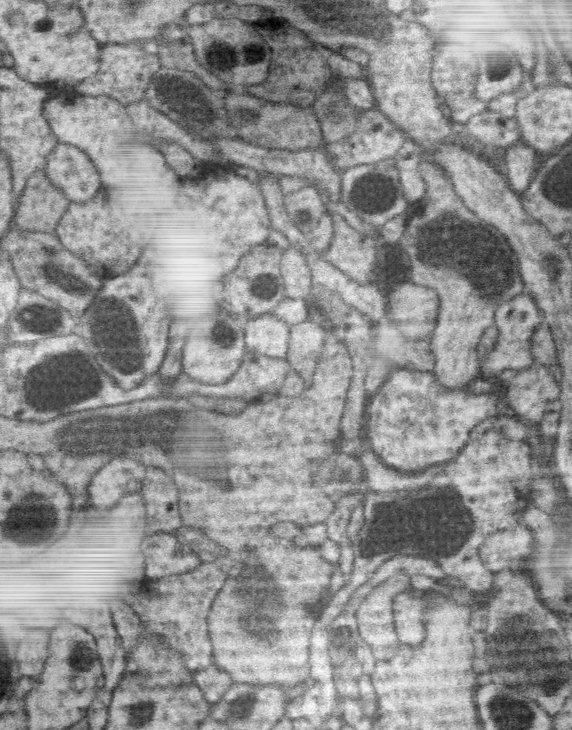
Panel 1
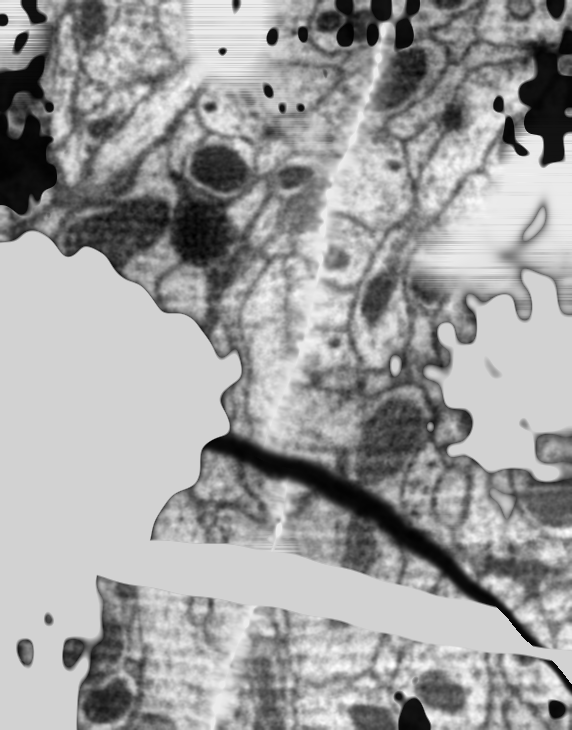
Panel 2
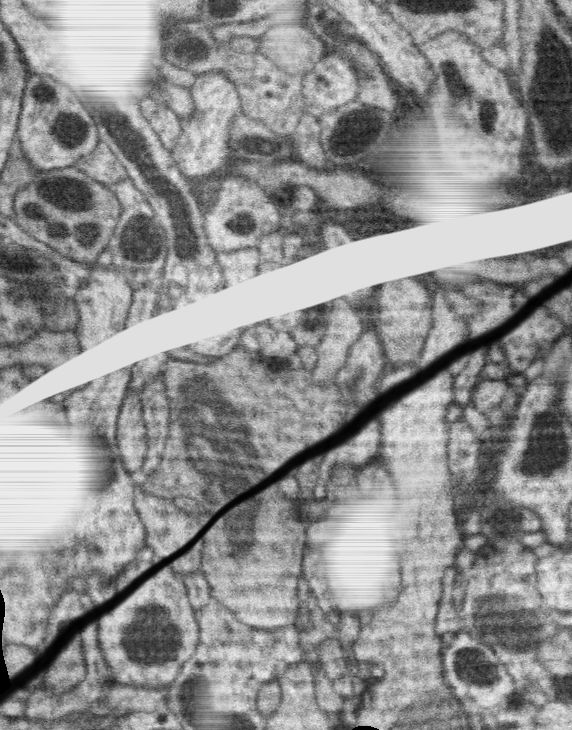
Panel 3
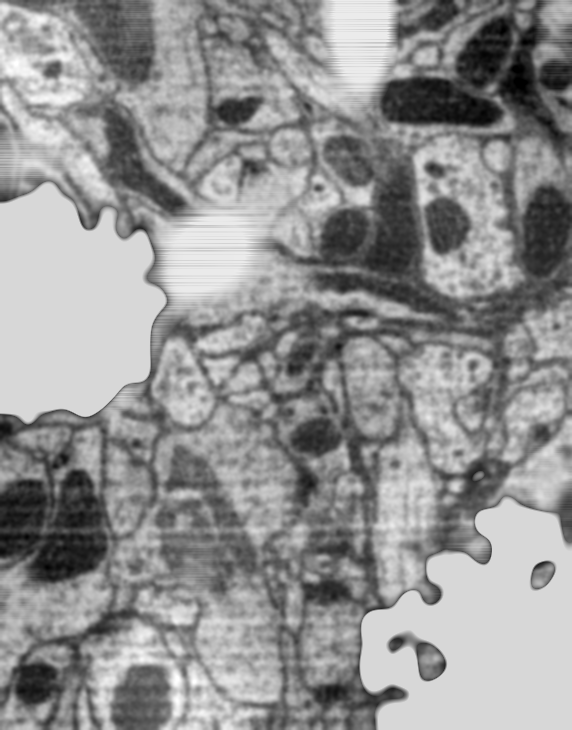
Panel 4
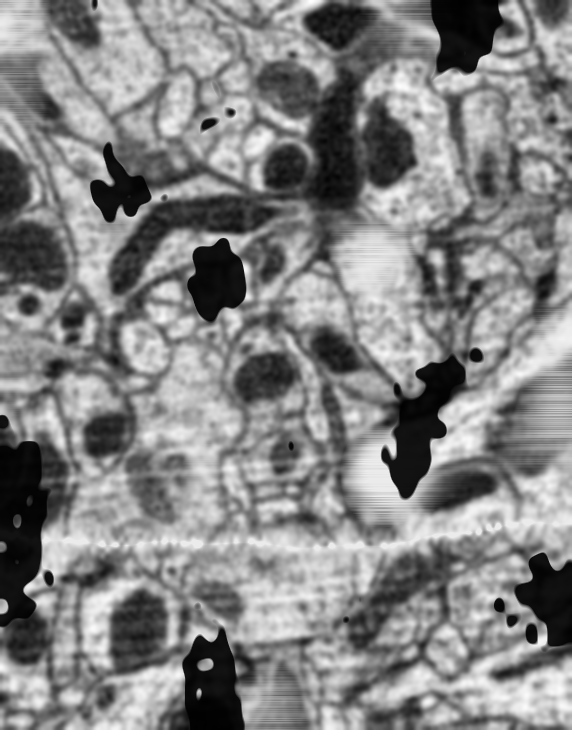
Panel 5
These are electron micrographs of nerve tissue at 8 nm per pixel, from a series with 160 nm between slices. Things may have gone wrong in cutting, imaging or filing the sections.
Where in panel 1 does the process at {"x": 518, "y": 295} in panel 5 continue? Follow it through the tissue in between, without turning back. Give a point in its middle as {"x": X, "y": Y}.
{"x": 534, "y": 389}

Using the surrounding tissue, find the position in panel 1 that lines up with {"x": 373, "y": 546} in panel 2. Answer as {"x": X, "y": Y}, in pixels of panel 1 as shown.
{"x": 245, "y": 592}

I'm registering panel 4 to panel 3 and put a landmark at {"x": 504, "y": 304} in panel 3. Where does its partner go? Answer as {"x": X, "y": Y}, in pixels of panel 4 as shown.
{"x": 477, "y": 366}

